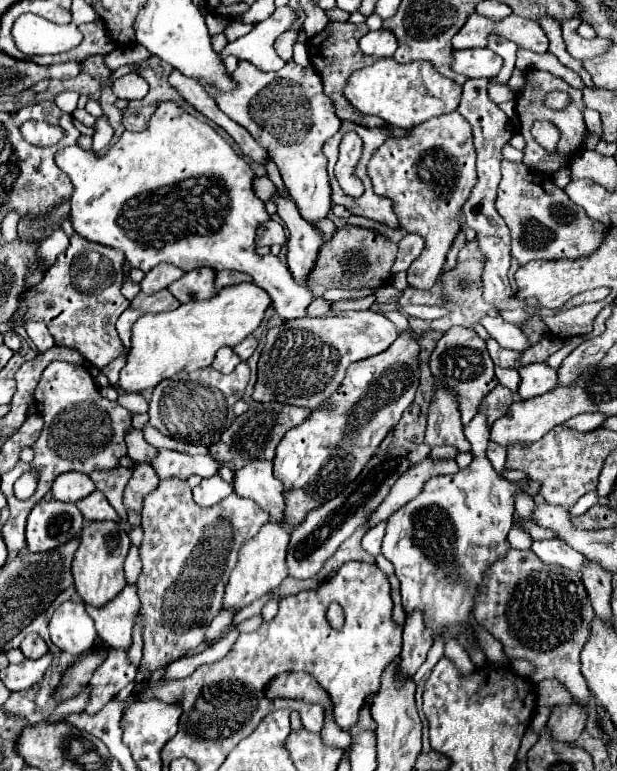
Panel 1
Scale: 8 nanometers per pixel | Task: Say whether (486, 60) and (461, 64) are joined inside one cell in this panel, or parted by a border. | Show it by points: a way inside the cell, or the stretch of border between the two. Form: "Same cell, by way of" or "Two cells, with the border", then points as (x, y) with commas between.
Same cell, by way of (473, 62)

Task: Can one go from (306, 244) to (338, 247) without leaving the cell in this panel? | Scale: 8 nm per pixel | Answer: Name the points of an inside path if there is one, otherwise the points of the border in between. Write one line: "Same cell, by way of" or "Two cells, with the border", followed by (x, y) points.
Two cells, with the border (307, 287), (307, 277), (310, 276), (312, 270), (314, 270), (320, 248), (322, 248), (323, 245)

